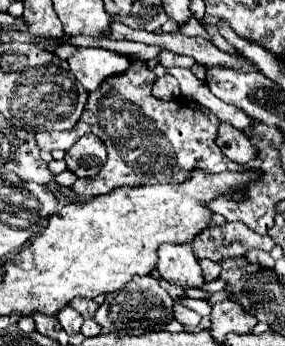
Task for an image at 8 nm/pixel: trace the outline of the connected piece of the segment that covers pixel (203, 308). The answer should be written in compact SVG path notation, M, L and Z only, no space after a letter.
M183 298L177 300L178 303L192 309L197 312L200 316L208 316L211 314L212 306L208 304L205 300L202 299L192 299L192 298Z

